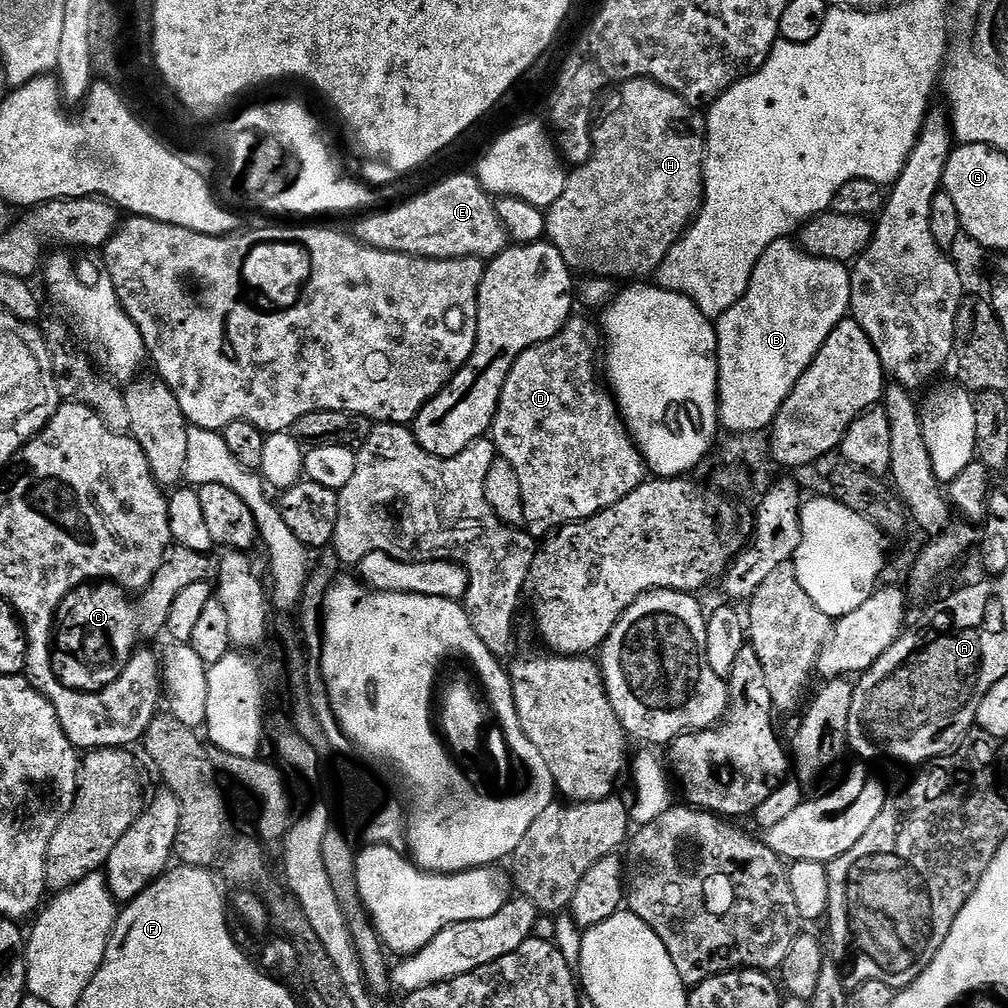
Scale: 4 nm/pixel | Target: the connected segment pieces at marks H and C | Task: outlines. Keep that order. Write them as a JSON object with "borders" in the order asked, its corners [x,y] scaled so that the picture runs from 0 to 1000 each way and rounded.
{"borders":[[[[620,78],[618,81],[610,84],[602,92],[603,100],[599,103],[599,116],[592,118],[590,120],[589,126],[587,128],[587,157],[581,160],[580,163],[568,166],[566,170],[563,171],[563,180],[562,185],[558,188],[558,196],[554,196],[554,200],[550,200],[542,208],[542,213],[540,219],[542,220],[542,238],[552,245],[554,252],[558,252],[558,256],[563,261],[564,266],[567,267],[568,271],[575,272],[575,270],[580,270],[578,273],[583,276],[598,276],[608,280],[614,280],[614,278],[619,278],[615,280],[635,280],[640,276],[646,275],[652,268],[657,264],[657,260],[661,256],[661,252],[664,252],[666,245],[673,241],[674,238],[679,237],[679,231],[682,230],[683,225],[687,222],[687,219],[690,217],[692,211],[694,211],[695,206],[698,205],[698,136],[700,134],[700,119],[697,114],[694,115],[689,106],[680,101],[673,93],[669,93],[663,87],[659,87],[655,83],[651,83],[647,79],[624,79]]],[[[172,543],[147,582],[138,588],[136,599],[124,584],[110,577],[84,577],[65,589],[56,606],[52,644],[52,663],[63,681],[74,687],[100,687],[109,681],[109,677],[125,665],[129,653],[140,642],[139,627],[143,631],[162,628],[167,622],[173,593],[192,577],[211,574],[210,554],[204,548]]]]}

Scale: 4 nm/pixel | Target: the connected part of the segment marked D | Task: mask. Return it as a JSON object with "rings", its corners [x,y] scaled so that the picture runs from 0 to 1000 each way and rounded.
{"rings":[[[575,312],[568,313],[566,317],[560,320],[558,327],[554,331],[550,331],[550,335],[546,335],[542,339],[538,339],[516,352],[514,359],[510,359],[510,363],[498,383],[494,407],[490,411],[490,419],[486,426],[486,436],[492,443],[495,455],[506,458],[506,462],[510,462],[510,470],[514,470],[514,478],[518,482],[520,520],[525,531],[531,534],[543,533],[545,530],[559,524],[561,520],[569,520],[572,516],[583,516],[586,512],[591,512],[597,506],[601,506],[613,498],[617,498],[617,494],[621,494],[621,490],[628,488],[641,475],[639,454],[631,447],[623,432],[623,427],[619,423],[610,396],[604,392],[600,382],[596,378],[596,382],[591,378],[593,349],[591,353],[591,345],[587,342],[587,336],[590,333],[592,336],[593,325],[588,318],[587,321],[583,317],[578,317]]]}

